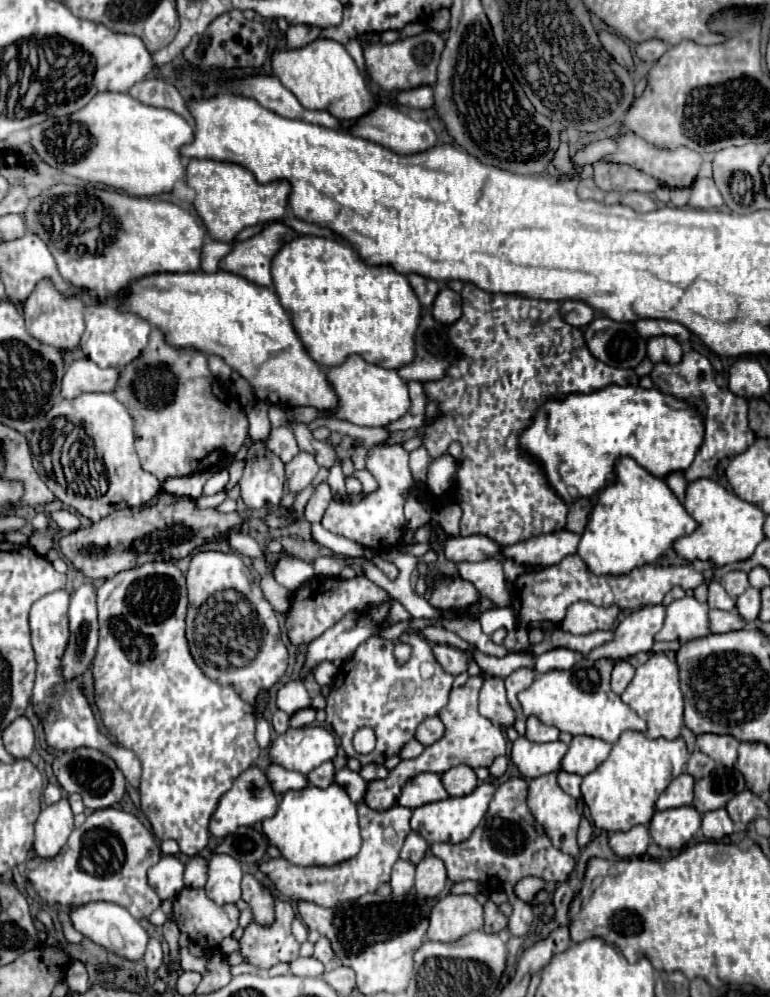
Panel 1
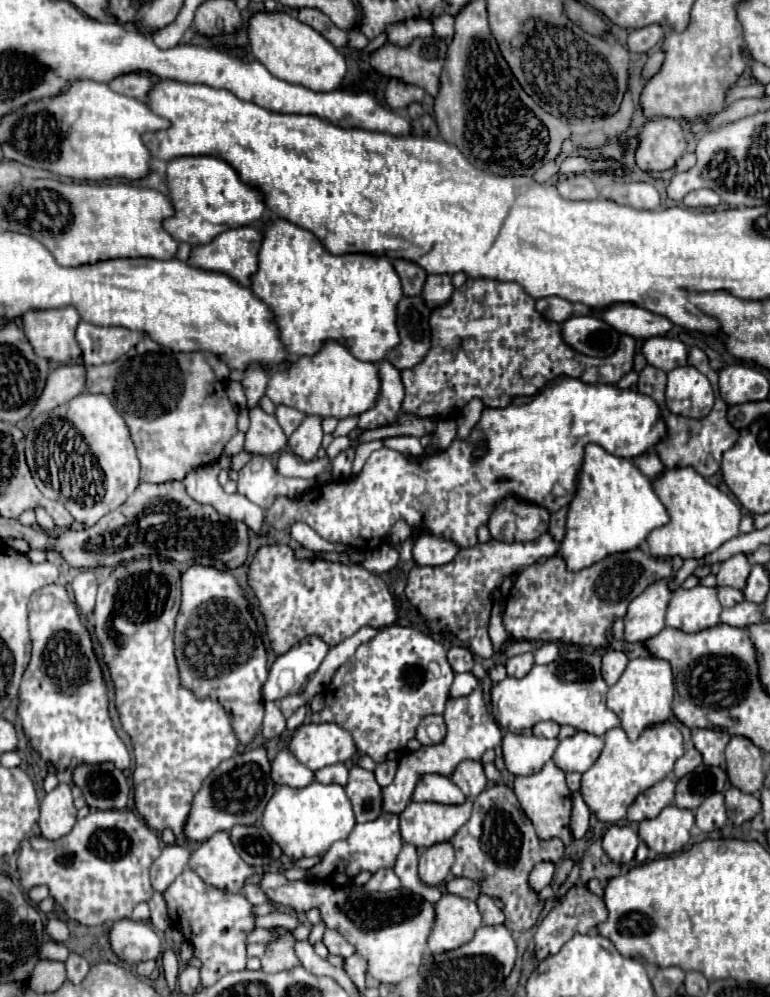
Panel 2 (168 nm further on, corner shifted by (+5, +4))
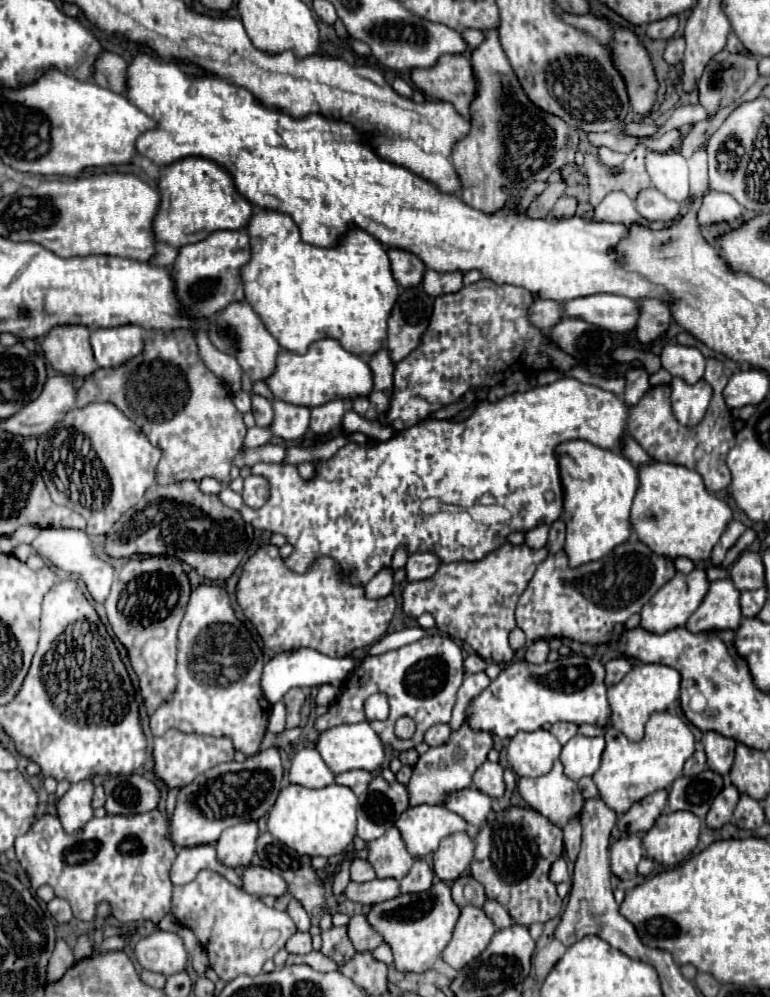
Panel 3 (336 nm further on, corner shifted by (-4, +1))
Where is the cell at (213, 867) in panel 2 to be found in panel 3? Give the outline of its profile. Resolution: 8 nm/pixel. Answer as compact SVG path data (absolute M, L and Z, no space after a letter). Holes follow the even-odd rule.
M239 823L221 833L217 847L217 859L225 867L249 867L255 855L255 839L259 835L257 823Z

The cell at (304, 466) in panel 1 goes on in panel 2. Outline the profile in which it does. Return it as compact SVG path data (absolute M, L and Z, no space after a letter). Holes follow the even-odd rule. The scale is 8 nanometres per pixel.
M306 416L300 428L288 438L290 450L300 456L302 460L312 460L322 444L322 418L320 416Z

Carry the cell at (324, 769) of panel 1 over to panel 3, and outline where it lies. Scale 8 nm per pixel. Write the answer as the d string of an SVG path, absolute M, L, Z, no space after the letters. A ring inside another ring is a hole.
M357 769L357 771L345 771L345 773L335 775L335 783L353 789L355 795L361 795L361 793L367 789L371 777L373 777L373 775L371 775L369 771L359 771L359 769Z

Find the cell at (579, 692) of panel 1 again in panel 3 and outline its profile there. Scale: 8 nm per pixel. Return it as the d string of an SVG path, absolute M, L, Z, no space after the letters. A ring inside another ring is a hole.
M563 655L555 663L509 663L495 681L477 697L473 699L471 707L467 709L467 721L473 729L485 729L501 739L513 737L519 731L537 731L543 725L553 725L557 721L569 721L575 725L587 723L595 727L607 727L611 721L611 707L607 703L607 687L605 687L605 667L597 659L587 659L585 655Z

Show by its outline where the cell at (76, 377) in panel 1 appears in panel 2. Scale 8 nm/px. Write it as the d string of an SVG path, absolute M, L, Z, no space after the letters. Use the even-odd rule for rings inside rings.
M82 364L58 366L54 372L50 372L44 392L40 394L32 414L26 420L34 420L38 414L50 412L52 408L66 404L68 400L82 394L84 380L86 380L86 368Z

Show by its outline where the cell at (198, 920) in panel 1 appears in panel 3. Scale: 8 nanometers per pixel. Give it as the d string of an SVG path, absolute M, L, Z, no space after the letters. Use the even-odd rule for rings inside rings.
M201 871L191 883L173 887L171 913L183 927L195 931L195 937L209 955L209 967L223 981L231 981L237 975L259 975L263 963L297 931L285 911L263 905L259 897L235 887L215 871Z

